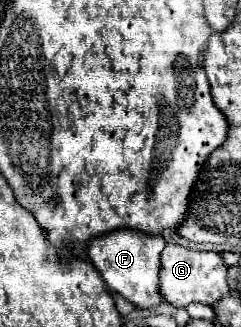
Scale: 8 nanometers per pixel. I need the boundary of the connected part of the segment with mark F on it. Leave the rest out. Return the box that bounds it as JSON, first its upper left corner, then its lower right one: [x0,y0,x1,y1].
[88,229,166,309]

